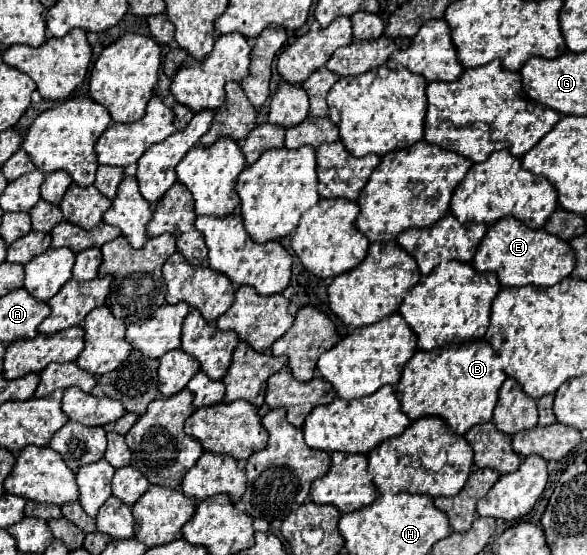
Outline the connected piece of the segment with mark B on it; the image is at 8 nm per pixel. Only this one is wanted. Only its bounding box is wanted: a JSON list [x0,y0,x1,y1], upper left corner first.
[397,339,507,435]

